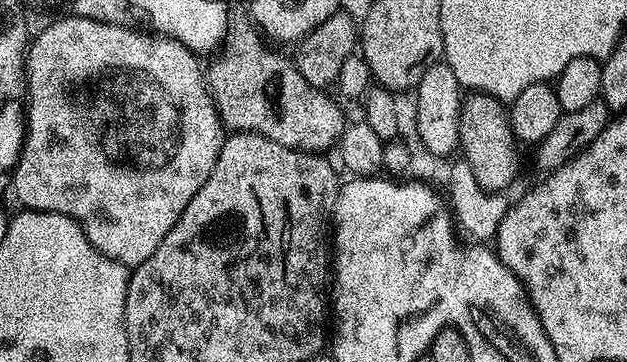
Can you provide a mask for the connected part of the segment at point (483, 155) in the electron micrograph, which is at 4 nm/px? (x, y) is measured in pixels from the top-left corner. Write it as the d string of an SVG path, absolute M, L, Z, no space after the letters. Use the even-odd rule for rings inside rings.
M472 92L463 99L460 107L460 144L463 161L470 164L474 180L483 190L507 191L507 186L516 178L516 149L518 143L512 136L505 107L489 94Z

